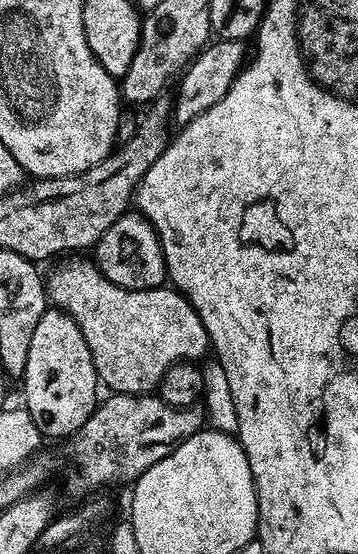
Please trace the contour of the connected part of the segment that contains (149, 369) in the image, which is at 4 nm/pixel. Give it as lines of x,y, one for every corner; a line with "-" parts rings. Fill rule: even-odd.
77,259
62,260
65,262
53,274
48,274
47,297
56,308
71,315
79,331
83,331
83,339
87,339
87,347
95,363
98,382
104,388
106,385
113,393
152,394
173,365
183,361
200,362
206,356
204,353
210,352
207,331
199,315
189,306
184,293
173,287
124,289
122,285
111,283
111,279
104,277
100,267
92,260
73,260

